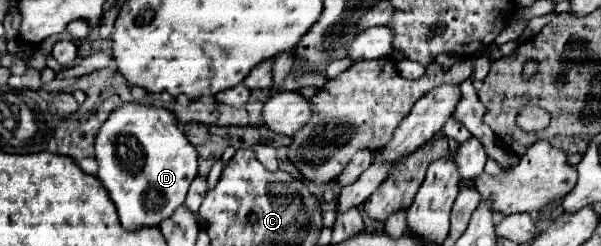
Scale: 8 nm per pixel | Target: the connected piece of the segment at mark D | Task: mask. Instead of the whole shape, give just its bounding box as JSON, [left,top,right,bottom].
[96,102,198,230]

